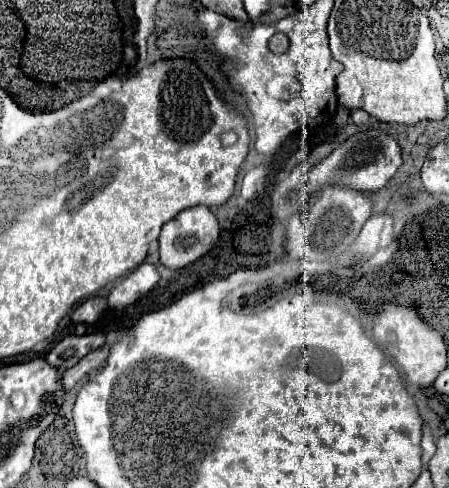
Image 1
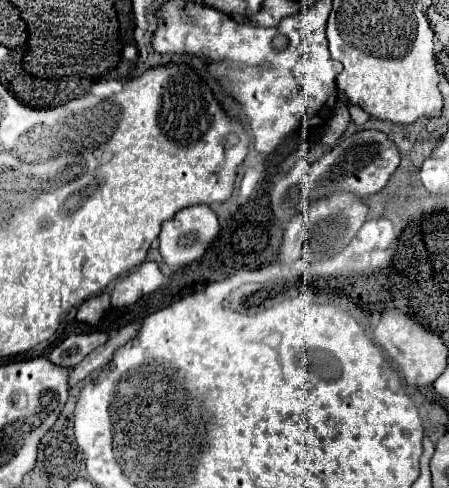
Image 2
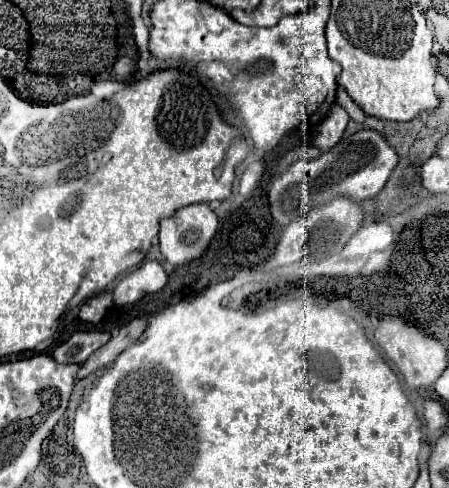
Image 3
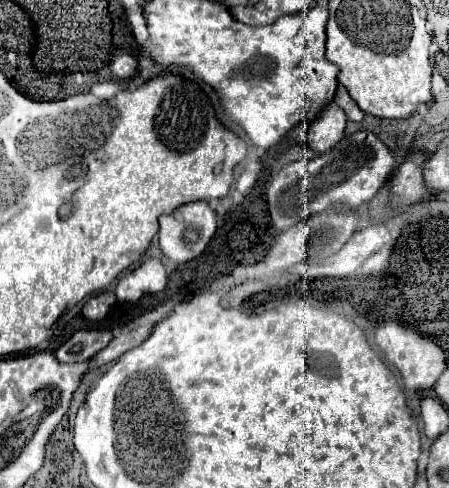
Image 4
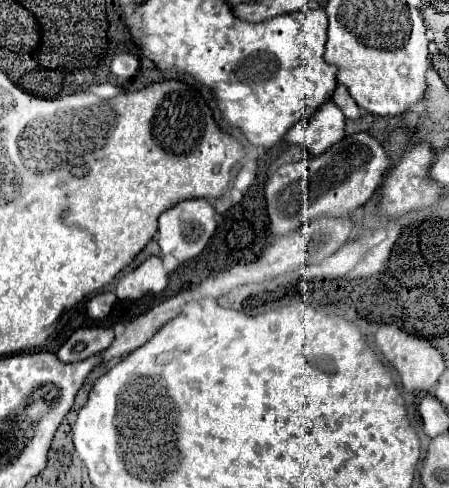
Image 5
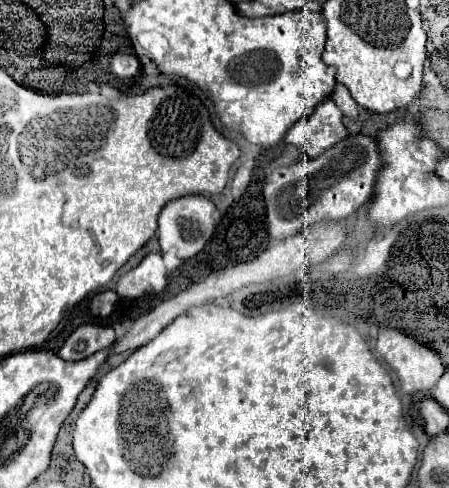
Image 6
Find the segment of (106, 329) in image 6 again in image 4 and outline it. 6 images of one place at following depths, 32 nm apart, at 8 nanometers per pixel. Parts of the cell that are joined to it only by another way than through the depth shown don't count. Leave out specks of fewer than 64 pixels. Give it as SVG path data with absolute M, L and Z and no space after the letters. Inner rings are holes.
M78 330L54 352L54 356L60 362L86 362L110 340L112 334L108 330Z

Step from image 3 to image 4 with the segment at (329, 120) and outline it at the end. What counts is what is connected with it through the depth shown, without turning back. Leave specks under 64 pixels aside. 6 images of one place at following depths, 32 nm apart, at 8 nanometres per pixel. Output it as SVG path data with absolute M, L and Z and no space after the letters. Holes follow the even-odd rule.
M338 104L330 106L320 114L320 120L304 123L291 130L289 136L297 143L305 143L316 153L322 154L332 148L332 144L340 142L346 128L346 114Z

